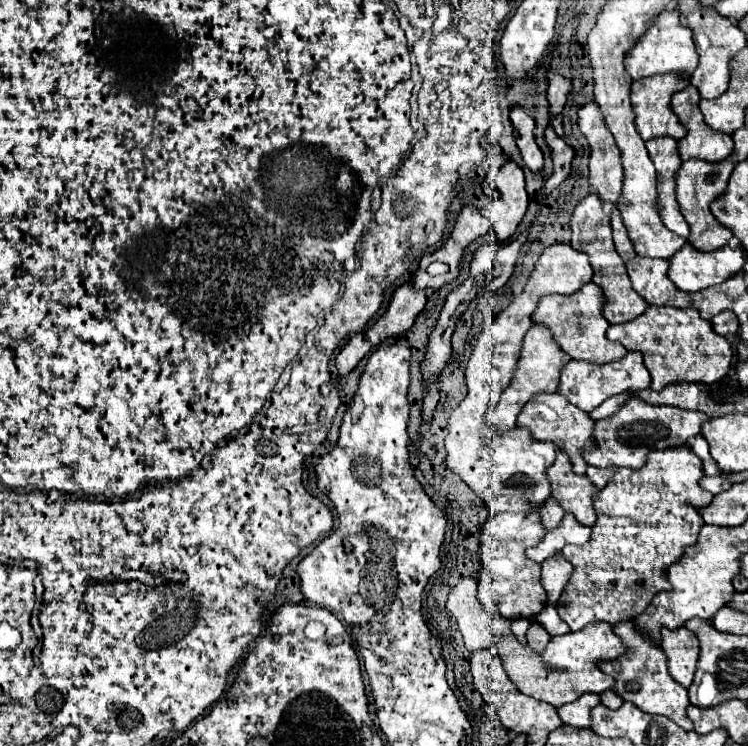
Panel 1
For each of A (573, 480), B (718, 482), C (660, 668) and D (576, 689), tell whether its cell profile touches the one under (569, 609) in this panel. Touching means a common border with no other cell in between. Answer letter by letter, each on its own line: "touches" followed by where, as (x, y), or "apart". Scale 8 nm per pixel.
A: touches (594, 508)
B: touches (703, 488)
C: touches (623, 622)
D: touches (593, 622)

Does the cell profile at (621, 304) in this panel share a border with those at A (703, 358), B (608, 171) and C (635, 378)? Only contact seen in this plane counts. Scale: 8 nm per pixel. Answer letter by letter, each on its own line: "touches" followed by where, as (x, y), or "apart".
A: touches (632, 319)
B: touches (598, 195)
C: apart

